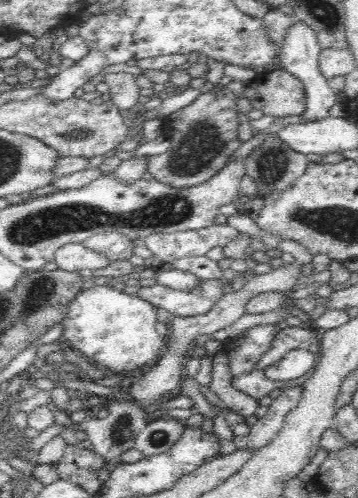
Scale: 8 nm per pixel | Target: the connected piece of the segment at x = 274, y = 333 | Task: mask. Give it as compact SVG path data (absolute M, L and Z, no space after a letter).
M285 324L257 325L232 339L223 341L221 349L215 355L219 352L227 355L233 387L236 377L252 372L258 361L273 349L273 343L277 341L284 327L287 326Z

